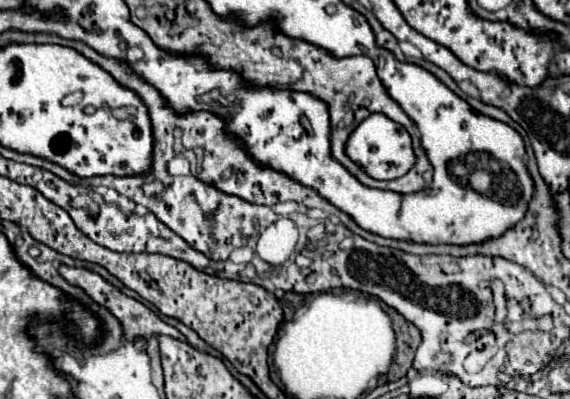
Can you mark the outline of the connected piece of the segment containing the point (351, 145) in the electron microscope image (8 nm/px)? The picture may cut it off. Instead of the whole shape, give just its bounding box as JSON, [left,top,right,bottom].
[346,113,416,181]

